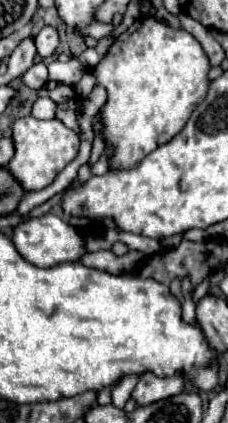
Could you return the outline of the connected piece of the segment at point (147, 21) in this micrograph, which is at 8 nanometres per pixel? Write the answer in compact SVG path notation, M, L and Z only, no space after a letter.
M156 17L136 19L92 71L98 77L98 85L108 91L102 121L104 139L114 145L114 157L110 159L114 169L134 167L158 145L180 133L210 85L210 61L202 45L188 31L174 29Z

